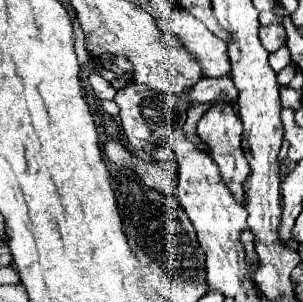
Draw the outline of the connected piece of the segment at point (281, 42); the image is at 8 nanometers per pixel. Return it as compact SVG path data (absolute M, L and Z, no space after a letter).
M267 24L259 28L259 40L265 46L265 50L271 54L275 50L279 50L281 46L285 46L285 30L281 28L281 24Z

